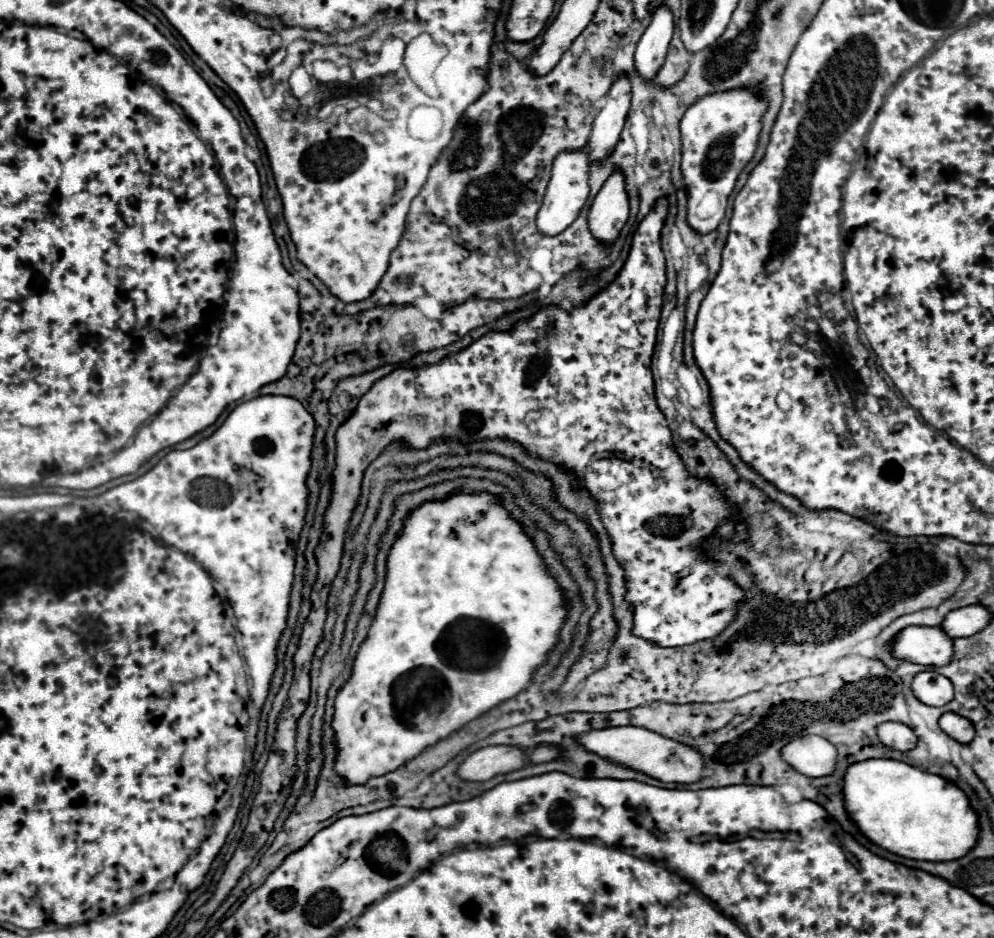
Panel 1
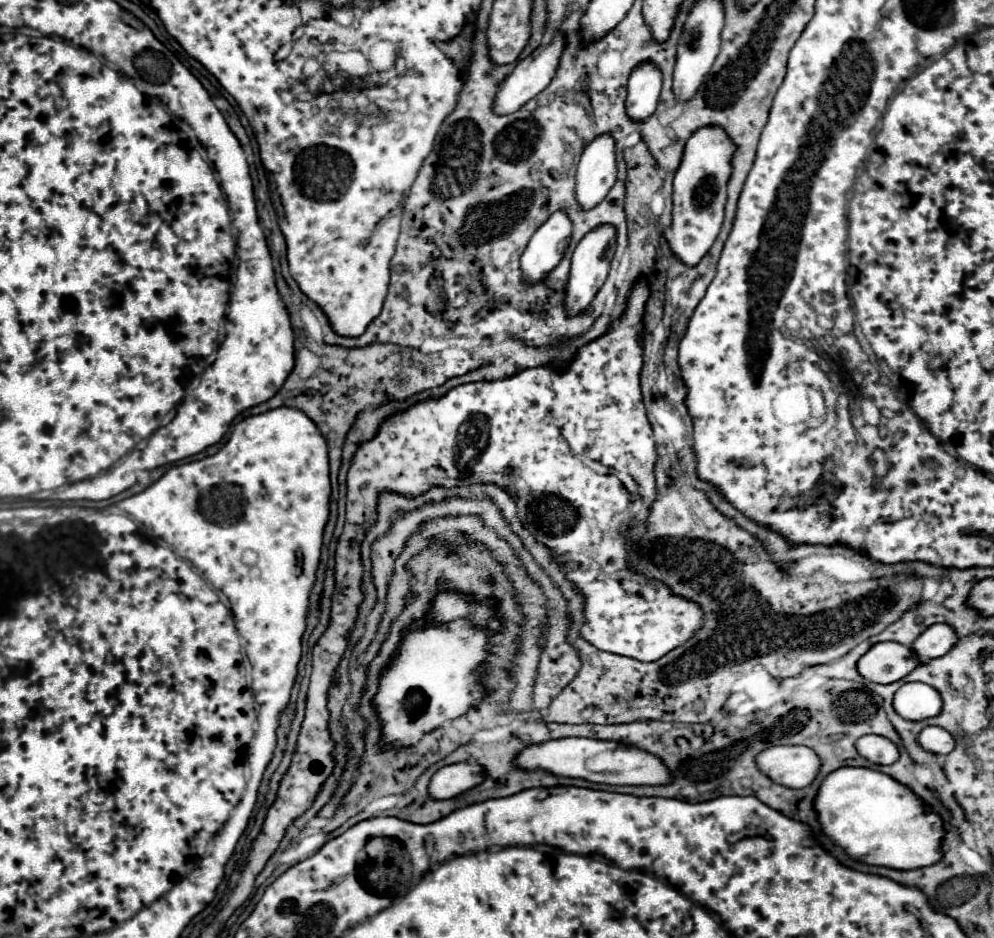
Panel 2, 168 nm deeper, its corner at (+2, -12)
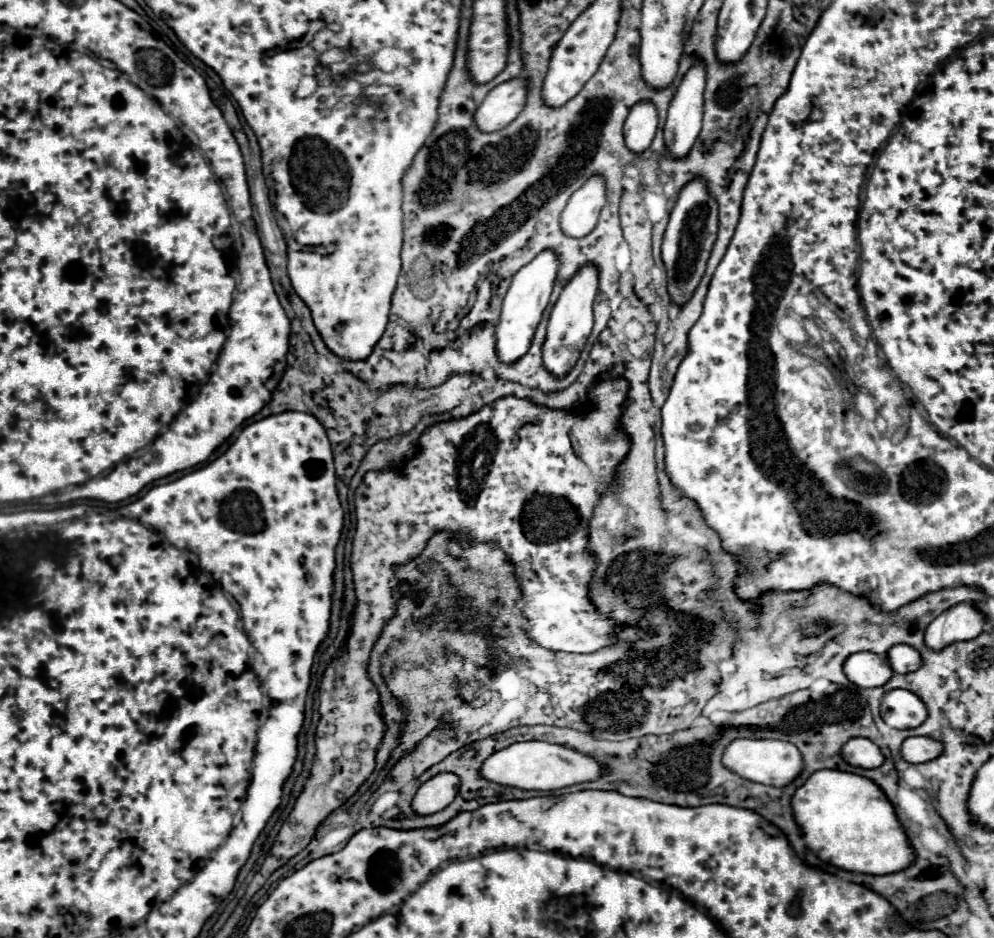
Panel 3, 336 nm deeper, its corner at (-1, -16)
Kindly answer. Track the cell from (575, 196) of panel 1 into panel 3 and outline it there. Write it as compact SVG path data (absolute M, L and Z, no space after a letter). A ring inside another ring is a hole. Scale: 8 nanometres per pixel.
M544 250L540 252L530 264L526 264L522 270L518 270L512 278L512 284L506 292L504 304L502 304L502 316L500 322L496 326L496 354L498 360L502 364L514 364L518 362L530 348L536 326L540 324L542 312L548 304L554 280L556 280L556 272L558 272L558 258L554 252Z

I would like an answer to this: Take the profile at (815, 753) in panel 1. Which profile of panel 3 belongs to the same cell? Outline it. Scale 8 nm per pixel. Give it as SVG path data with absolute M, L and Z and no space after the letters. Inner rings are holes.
M736 738L722 752L722 764L744 780L782 788L790 784L802 770L802 756L798 748L784 740L762 740L762 738Z

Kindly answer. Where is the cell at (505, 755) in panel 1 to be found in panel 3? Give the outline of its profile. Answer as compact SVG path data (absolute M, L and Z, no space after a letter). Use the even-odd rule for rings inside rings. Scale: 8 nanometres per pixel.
M438 774L418 788L412 800L412 810L418 812L420 816L440 812L442 808L446 808L446 804L450 804L450 800L454 800L456 794L458 794L458 776Z

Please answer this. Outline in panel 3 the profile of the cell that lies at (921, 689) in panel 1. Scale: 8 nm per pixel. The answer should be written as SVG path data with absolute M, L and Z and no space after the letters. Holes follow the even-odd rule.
M890 690L884 694L880 716L892 728L906 730L916 728L926 720L926 706L924 702L906 690Z

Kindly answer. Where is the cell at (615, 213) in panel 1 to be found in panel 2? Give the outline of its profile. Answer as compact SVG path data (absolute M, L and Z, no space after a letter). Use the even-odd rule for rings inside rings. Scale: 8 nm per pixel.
M601 224L599 228L593 228L583 240L577 244L573 252L573 262L571 262L571 274L569 274L569 284L565 290L565 304L569 314L579 314L583 312L589 302L595 298L599 288L605 284L607 274L609 274L609 264L615 256L615 244L617 244L617 232L611 228L611 224Z

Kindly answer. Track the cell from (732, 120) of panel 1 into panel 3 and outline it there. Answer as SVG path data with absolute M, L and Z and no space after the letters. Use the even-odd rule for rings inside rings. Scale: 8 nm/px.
M694 180L684 186L680 198L670 214L670 222L664 232L662 260L668 274L668 294L674 306L684 306L692 296L706 270L714 240L718 232L718 204L708 194L702 180Z

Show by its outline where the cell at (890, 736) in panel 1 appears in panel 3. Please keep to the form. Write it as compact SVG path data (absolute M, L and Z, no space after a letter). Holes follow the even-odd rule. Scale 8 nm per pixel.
M868 738L848 740L842 746L840 756L850 766L860 766L860 768L878 768L884 762L884 756L882 756L880 748L874 742L870 742Z

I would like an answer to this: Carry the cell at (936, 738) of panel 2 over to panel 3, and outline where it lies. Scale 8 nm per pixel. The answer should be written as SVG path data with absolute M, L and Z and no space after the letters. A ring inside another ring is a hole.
M928 736L906 738L902 742L900 754L910 764L922 764L922 762L928 762L928 760L940 756L942 754L942 744L934 738L928 738Z

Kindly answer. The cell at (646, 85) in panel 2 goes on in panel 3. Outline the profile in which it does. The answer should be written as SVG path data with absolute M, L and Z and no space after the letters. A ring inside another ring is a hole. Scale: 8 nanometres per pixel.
M638 102L630 110L624 124L624 142L630 152L644 152L650 148L658 128L656 108L650 102Z

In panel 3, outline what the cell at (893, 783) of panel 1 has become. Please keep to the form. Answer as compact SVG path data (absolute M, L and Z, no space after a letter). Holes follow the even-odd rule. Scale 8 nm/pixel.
M818 770L796 788L790 804L794 820L798 820L798 828L802 828L806 848L836 868L882 876L900 872L914 862L914 850L892 804L884 792L864 776L840 770Z

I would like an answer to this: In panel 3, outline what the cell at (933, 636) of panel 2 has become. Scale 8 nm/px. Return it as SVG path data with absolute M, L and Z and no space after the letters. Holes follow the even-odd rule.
M898 644L898 646L890 648L890 650L886 652L886 660L888 660L890 668L892 668L896 674L914 672L914 670L920 668L920 664L922 664L918 650L914 650L914 648L908 646L908 644Z

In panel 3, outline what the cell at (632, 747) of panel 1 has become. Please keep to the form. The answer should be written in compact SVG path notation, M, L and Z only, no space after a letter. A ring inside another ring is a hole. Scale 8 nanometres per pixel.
M516 742L504 750L490 754L478 772L482 778L502 786L522 790L558 790L572 784L596 780L600 776L600 764L594 758L566 746L548 742Z

